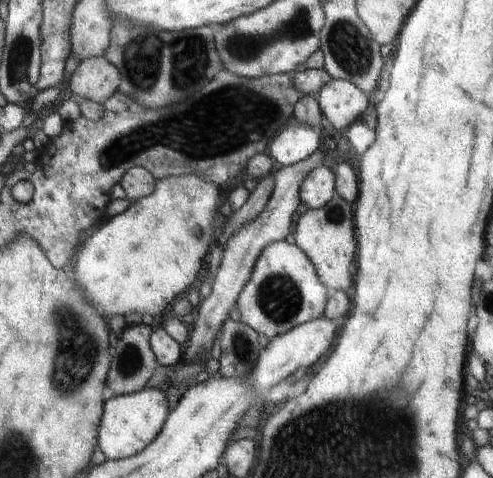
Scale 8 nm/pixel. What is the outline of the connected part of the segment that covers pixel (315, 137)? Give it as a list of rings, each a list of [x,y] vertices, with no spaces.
[[[296,117],[290,118],[269,143],[269,156],[277,167],[292,166],[306,160],[320,148],[322,135],[317,129],[300,124]]]

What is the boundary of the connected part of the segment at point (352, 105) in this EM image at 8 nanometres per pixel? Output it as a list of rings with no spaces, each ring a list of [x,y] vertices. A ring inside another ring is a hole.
[[[334,80],[322,86],[318,95],[321,114],[336,130],[344,129],[358,114],[364,114],[368,108],[368,100],[350,80]]]

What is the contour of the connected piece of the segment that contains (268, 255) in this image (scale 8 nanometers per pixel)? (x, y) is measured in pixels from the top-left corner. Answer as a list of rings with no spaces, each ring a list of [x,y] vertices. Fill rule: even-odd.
[[[278,240],[262,248],[252,276],[238,297],[235,317],[254,332],[272,339],[300,324],[321,319],[324,304],[326,284],[322,284],[317,266],[298,245]]]

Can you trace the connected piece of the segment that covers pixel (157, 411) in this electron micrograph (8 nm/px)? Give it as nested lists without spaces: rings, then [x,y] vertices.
[[[145,388],[143,391],[127,394],[111,394],[105,404],[105,415],[100,426],[100,450],[108,459],[120,460],[142,454],[162,434],[173,407],[168,388]]]

